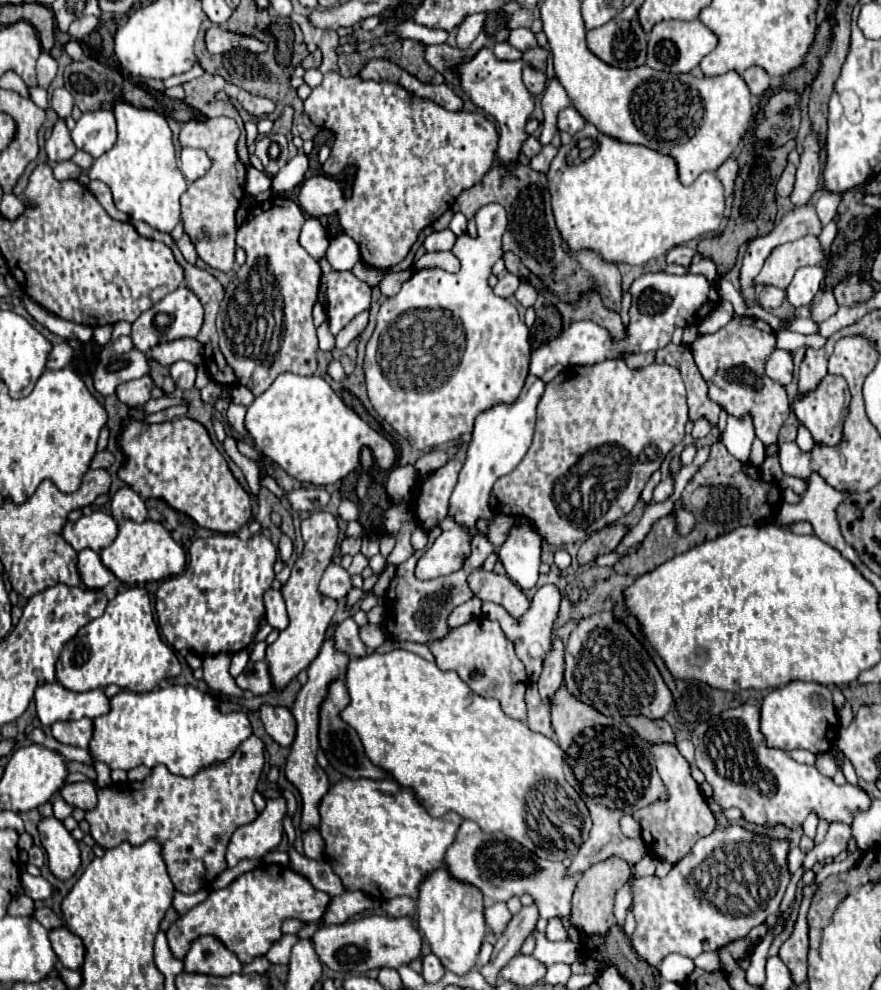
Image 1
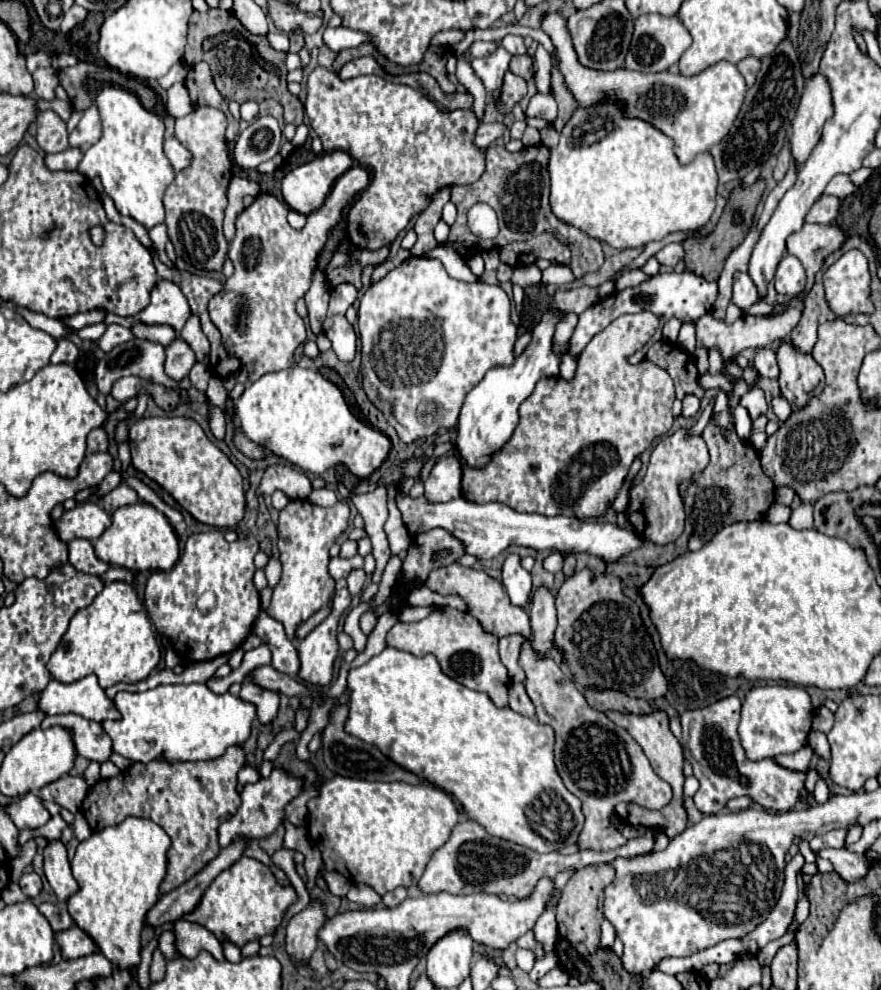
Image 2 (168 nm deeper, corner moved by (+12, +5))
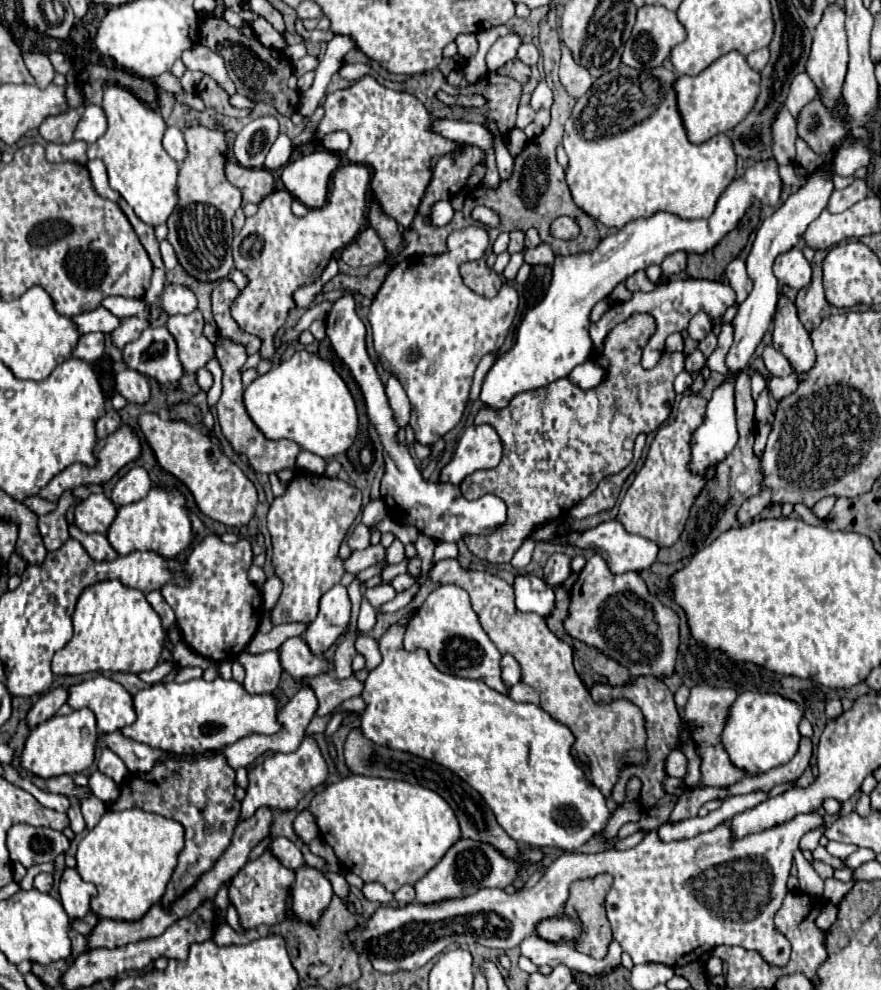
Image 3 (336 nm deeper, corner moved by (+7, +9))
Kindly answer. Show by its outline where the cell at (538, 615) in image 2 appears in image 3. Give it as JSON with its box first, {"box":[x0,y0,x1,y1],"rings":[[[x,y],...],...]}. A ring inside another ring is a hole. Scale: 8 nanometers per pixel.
{"box":[544,553,572,587],"rings":[[[554,553],[554,555],[548,559],[546,567],[544,567],[544,581],[546,581],[548,585],[552,585],[552,587],[562,585],[562,581],[566,581],[568,575],[572,573],[570,561],[572,561],[570,555],[566,555],[566,553]]]}

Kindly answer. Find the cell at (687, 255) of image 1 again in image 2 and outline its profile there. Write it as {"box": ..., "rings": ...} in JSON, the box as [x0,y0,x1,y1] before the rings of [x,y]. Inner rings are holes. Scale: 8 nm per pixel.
{"box":[655,243,683,265],"rings":[[[681,243],[665,245],[655,257],[661,265],[677,265],[683,259],[683,245]]]}

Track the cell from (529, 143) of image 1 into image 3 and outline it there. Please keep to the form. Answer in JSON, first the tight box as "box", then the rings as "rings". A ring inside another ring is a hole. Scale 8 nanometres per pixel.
{"box":[516,105,536,129],"rings":[[[520,105],[518,107],[518,119],[516,119],[516,127],[524,129],[528,123],[532,123],[536,117],[536,111],[530,105]]]}

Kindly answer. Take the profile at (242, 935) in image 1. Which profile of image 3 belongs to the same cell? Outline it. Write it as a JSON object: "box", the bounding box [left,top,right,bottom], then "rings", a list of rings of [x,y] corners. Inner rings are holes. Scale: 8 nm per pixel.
{"box":[230,849,294,929],"rings":[[[268,849],[256,859],[256,861],[248,861],[230,881],[230,903],[238,909],[239,922],[244,929],[254,929],[258,925],[276,925],[280,921],[284,921],[286,917],[286,899],[290,893],[290,885],[294,881],[294,871],[284,867]],[[246,883],[254,884],[252,898],[242,894],[242,887]]]}

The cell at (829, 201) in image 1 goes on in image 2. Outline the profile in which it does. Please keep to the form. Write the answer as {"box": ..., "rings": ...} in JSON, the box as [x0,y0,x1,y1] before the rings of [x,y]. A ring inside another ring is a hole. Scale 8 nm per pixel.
{"box":[823,175,859,199],"rings":[[[835,175],[831,179],[831,183],[825,187],[823,193],[825,195],[835,195],[839,199],[845,199],[845,197],[857,193],[857,191],[859,191],[859,187],[849,179],[849,175]]]}

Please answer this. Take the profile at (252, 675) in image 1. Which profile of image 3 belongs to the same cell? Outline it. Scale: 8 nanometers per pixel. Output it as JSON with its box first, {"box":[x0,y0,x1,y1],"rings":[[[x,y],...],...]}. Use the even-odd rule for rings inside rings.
{"box":[302,675,364,715],"rings":[[[318,675],[312,679],[302,679],[304,685],[310,685],[316,693],[316,699],[320,703],[318,715],[328,715],[332,713],[342,701],[360,695],[364,689],[364,683],[358,681],[354,675],[350,679],[340,681],[338,677],[332,675]]]}

